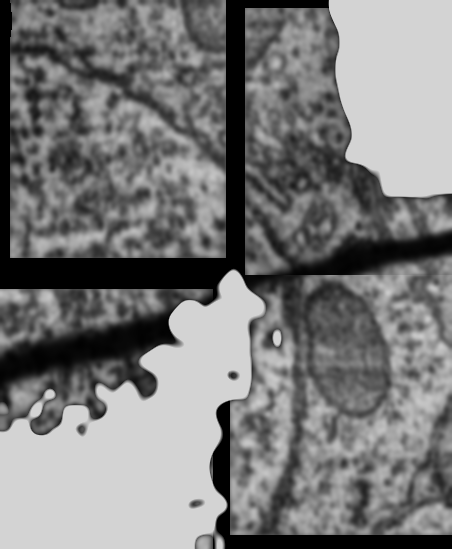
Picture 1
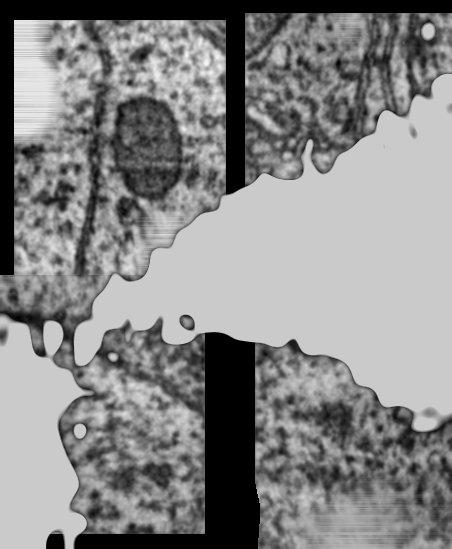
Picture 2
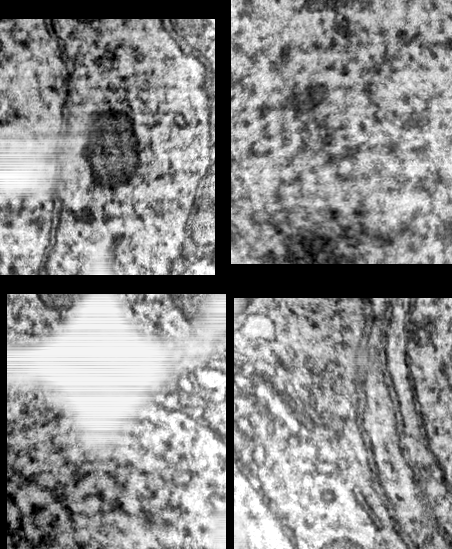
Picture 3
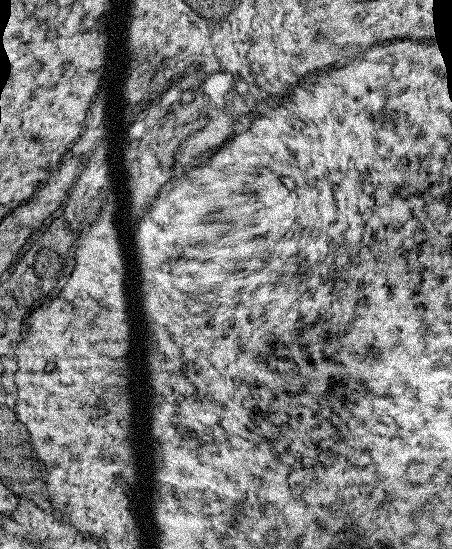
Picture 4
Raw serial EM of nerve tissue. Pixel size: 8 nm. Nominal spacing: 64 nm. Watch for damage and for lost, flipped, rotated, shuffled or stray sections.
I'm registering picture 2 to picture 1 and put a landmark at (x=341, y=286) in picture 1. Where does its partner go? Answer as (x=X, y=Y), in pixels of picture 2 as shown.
(x=147, y=87)

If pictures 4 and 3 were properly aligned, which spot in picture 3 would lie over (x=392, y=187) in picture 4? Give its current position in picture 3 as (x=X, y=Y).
(x=34, y=476)

